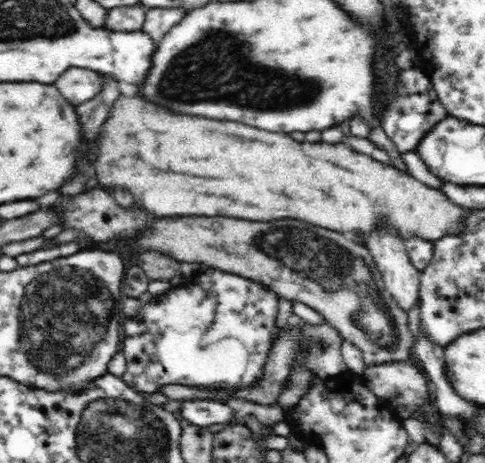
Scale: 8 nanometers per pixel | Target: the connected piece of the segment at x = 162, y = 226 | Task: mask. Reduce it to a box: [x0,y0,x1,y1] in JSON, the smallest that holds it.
[130,217,415,366]

